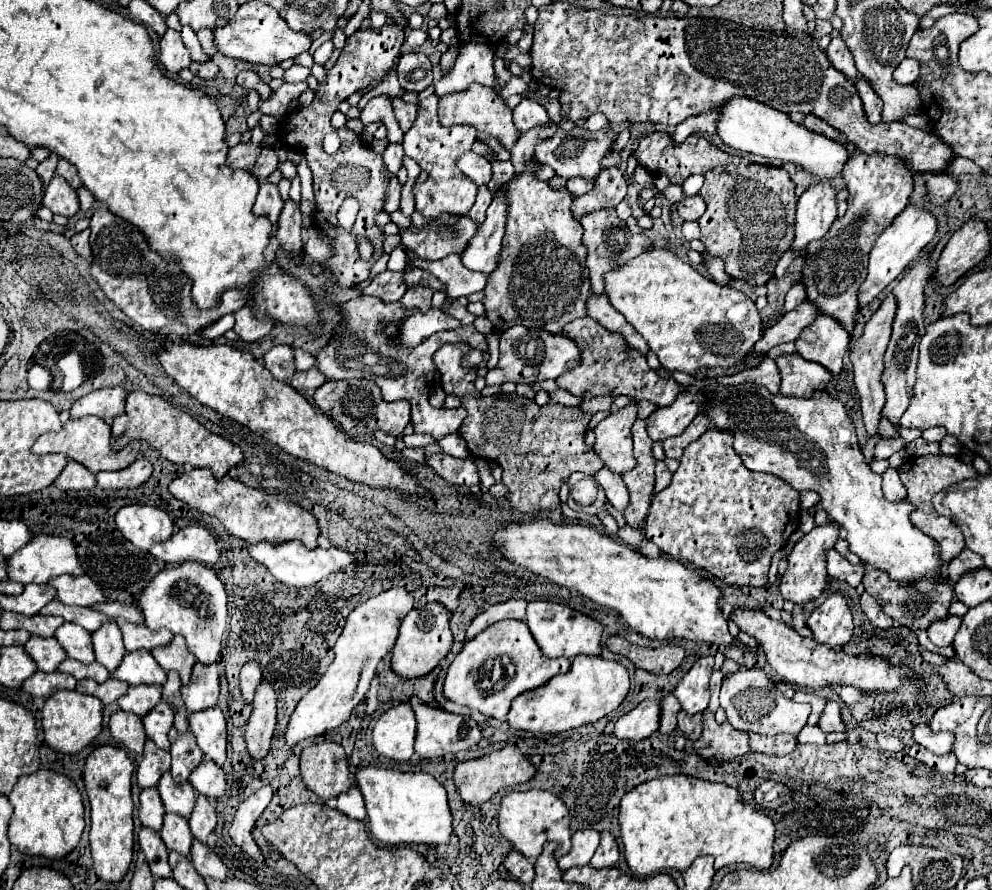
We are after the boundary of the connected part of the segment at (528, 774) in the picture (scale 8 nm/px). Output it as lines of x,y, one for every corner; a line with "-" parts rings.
506,746
502,750
486,754
482,758
460,762
456,766
456,772
454,772
454,782
456,782
456,788
462,796
462,800
466,804
476,806
476,804
488,802
498,790
504,790
512,784
528,782
532,776
534,776
534,766
530,764
530,760
520,750
516,750
514,746

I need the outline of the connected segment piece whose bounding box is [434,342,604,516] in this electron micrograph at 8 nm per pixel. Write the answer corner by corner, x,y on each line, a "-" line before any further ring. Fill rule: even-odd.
458,342
458,344
444,344
434,354
434,362
436,362
436,366
442,374
444,392
456,394
462,402
462,408
466,408
466,412
468,412
466,420
460,426
460,436
466,440
466,446
468,446
472,456
492,460
492,462
496,462
504,468
504,480
502,482
510,488
508,498
510,498
510,504
516,510
520,510
528,516
538,516
546,510
556,510
560,506
560,500
558,500
560,486
568,480
568,476
572,472
584,472
588,476
594,476
604,466
602,460
598,460
598,454
588,450
586,444
584,444
584,434
588,430
588,422
590,422
592,416
582,412
580,408
568,408
568,406
552,404
552,402
548,402
546,406
538,406
536,402
526,400
526,398
518,398
516,394
510,394
510,398
508,398
508,394
496,394
496,396
490,396
490,398
482,396
474,388
479,367
464,368
460,366
462,356
468,350
470,350
468,344

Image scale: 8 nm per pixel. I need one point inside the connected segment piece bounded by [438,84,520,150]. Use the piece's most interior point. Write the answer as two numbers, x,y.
479,106

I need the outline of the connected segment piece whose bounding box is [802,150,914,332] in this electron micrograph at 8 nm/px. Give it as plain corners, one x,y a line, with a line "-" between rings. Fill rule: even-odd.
854,150
842,168
842,178
848,188
848,210
830,226
822,240
808,244
802,266
802,284
806,288
806,300
814,302
822,314
834,316
848,332
852,332
858,318
858,288
866,278
868,254
880,234
908,206
914,176
900,160
894,160
894,156
868,156
-
848,226
854,226
854,230
848,230

